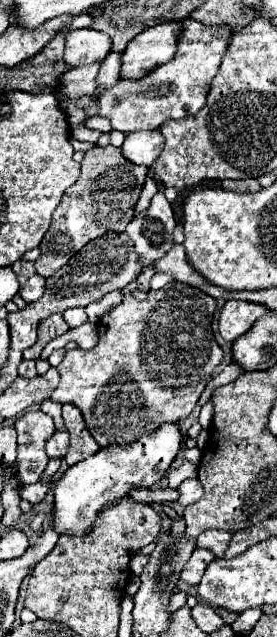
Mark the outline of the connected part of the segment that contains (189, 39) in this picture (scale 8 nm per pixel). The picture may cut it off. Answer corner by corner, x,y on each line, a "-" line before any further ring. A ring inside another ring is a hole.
192,17
182,21
182,29
178,35
178,49
174,57
154,69
140,81
118,81
112,89
98,95
98,115
108,117
112,127
122,133
142,131
142,129
158,129
164,121
182,119
186,115
196,115
210,91
210,83
218,73
222,63
222,55
226,53
232,39
232,31
224,25
204,25
194,21

